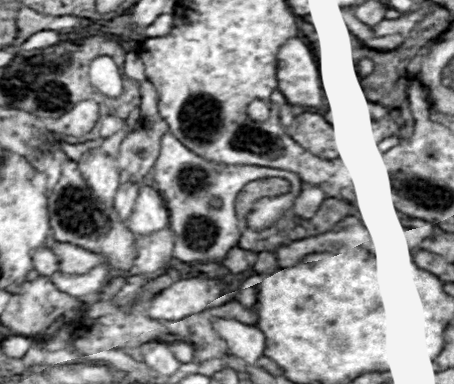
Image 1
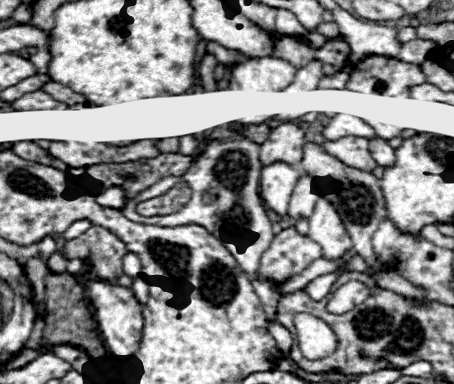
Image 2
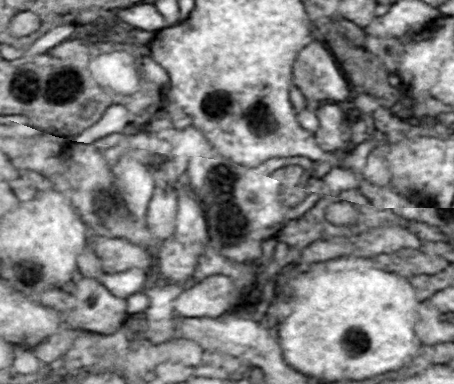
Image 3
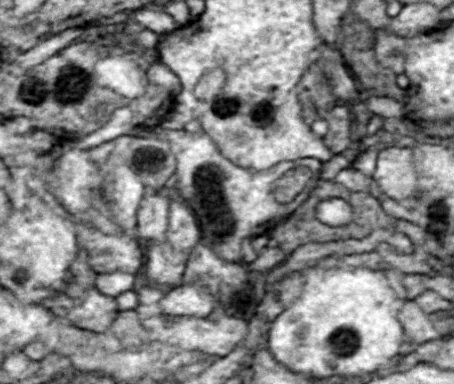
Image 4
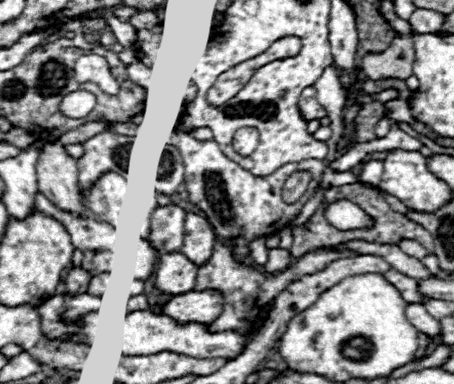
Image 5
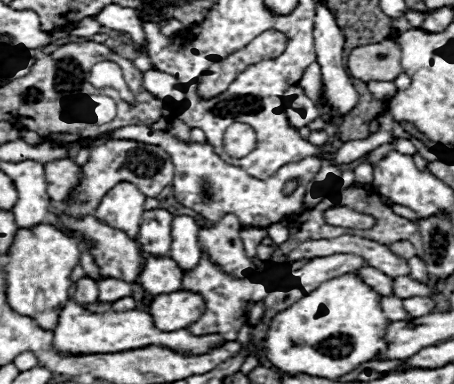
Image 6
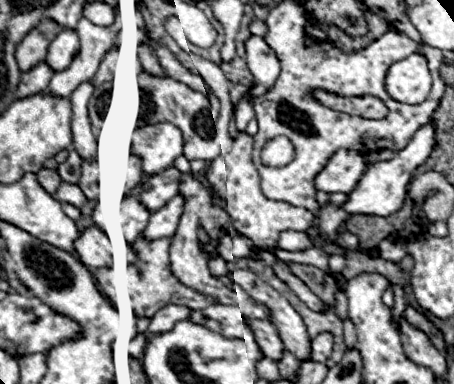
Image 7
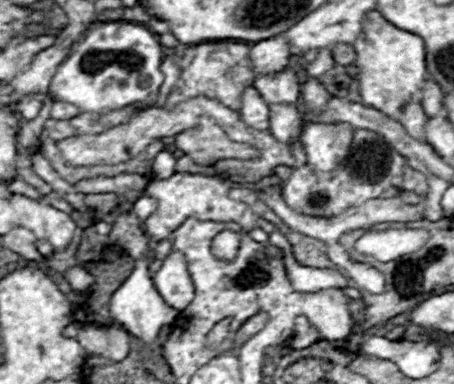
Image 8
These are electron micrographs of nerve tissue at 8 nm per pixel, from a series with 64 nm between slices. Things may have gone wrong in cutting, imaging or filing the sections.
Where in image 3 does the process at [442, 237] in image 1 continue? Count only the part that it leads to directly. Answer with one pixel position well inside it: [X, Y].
[424, 265]

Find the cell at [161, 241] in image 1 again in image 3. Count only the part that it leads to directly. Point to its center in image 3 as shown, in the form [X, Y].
[178, 261]

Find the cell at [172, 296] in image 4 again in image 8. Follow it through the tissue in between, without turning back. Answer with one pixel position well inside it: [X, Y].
[273, 54]

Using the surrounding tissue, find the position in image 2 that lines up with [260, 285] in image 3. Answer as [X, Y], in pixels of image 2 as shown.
[211, 82]

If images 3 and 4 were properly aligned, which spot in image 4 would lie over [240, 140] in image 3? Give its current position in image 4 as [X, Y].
[250, 142]

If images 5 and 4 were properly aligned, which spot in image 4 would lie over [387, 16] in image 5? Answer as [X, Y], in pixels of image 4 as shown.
[374, 13]

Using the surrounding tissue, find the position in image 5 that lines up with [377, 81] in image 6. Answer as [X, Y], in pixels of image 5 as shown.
[388, 84]

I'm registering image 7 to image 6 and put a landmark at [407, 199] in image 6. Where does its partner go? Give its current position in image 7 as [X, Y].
[359, 313]

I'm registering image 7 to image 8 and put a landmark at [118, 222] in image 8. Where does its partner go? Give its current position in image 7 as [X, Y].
[317, 253]

